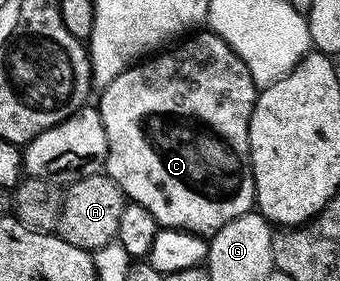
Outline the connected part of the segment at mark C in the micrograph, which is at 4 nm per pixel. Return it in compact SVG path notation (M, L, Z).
M197 31L186 36L180 43L124 69L110 85L100 90L99 108L103 119L103 131L107 131L107 159L104 172L108 173L111 179L115 179L115 183L119 183L119 187L125 192L129 201L139 203L139 207L147 207L147 211L155 215L158 226L166 229L182 229L198 235L217 233L227 223L231 223L231 219L250 212L255 205L253 168L249 162L249 124L258 92L256 83L251 79L251 71L247 71L247 63L243 63L243 59L235 55L232 47L218 33Z

